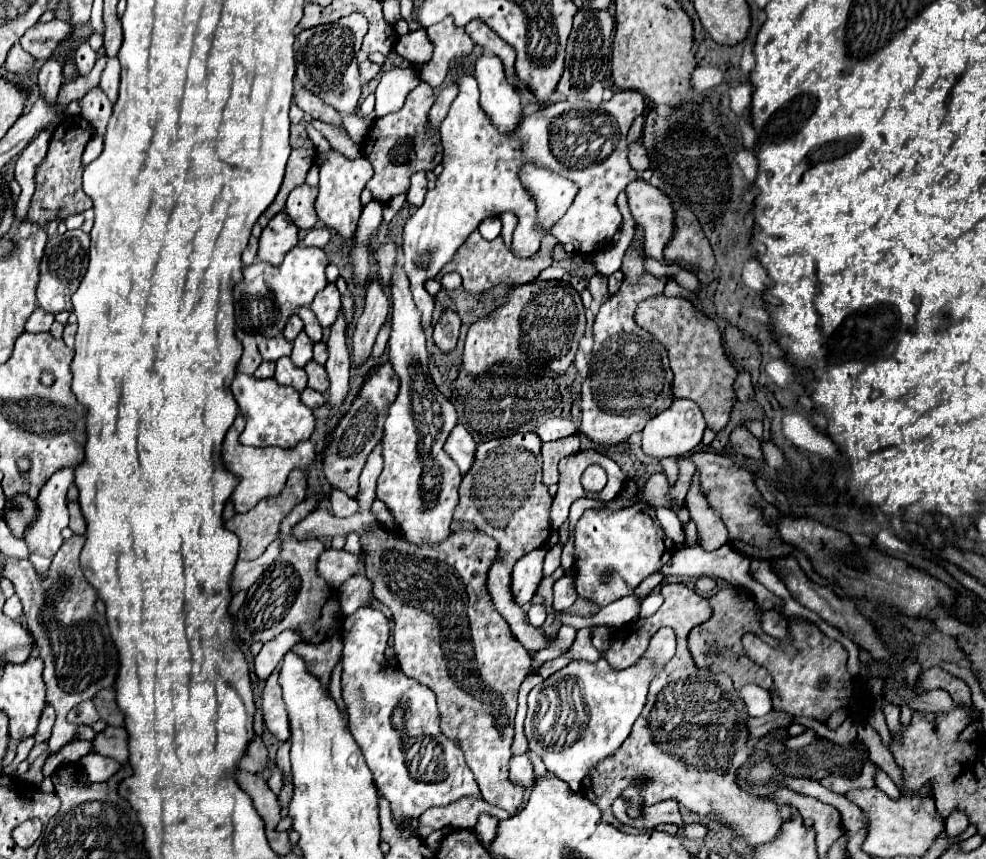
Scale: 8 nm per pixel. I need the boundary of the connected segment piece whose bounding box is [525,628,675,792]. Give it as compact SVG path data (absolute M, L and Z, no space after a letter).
M663 628L651 640L647 658L643 658L639 666L631 666L631 670L613 670L603 660L593 664L575 660L567 664L529 692L529 710L525 718L529 750L543 760L547 770L577 792L591 766L611 756L629 736L633 722L645 706L651 674L657 674L659 666L663 666L667 658L673 658L673 654L675 632L671 628Z

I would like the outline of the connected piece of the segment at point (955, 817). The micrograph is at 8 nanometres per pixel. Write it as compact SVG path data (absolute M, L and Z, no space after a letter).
M955 812L945 820L945 832L947 832L949 838L959 836L967 826L969 826L969 820L967 820L967 816L963 812Z

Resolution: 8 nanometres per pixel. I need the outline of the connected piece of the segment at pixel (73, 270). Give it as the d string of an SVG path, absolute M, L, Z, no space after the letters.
M67 230L63 236L49 238L45 246L45 254L39 264L39 286L37 286L37 302L43 310L57 314L63 310L73 310L71 296L79 288L89 260L89 234L83 230Z

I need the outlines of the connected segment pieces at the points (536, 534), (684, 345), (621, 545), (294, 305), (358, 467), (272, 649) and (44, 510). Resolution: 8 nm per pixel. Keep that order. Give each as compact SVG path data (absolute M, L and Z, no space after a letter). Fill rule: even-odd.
M535 432L513 434L513 436L507 436L507 438L495 438L495 440L489 440L489 442L481 444L477 448L473 468L469 470L469 474L463 478L463 482L459 486L459 504L457 504L455 514L453 514L455 520L471 522L479 530L483 530L485 534L491 534L499 542L499 558L497 558L495 566L491 568L491 574L489 574L489 580L487 580L487 588L489 588L489 594L493 598L495 610L505 618L505 622L509 624L509 628L513 630L513 634L517 636L517 640L531 654L537 652L537 650L549 648L553 638L547 638L547 634L541 628L533 628L529 624L529 618L523 612L523 608L519 604L515 604L513 596L511 596L511 570L513 570L513 566L515 566L515 562L519 558L523 558L525 554L529 554L529 552L545 546L547 538L551 534L549 508L551 508L553 496L549 494L547 486L541 484L543 456L539 454L539 450L541 450L541 440L539 440L539 436Z
M665 294L643 300L635 310L635 322L643 330L653 334L667 350L671 370L675 374L673 396L687 398L699 404L707 420L707 426L713 432L725 428L731 416L731 408L737 400L733 388L737 378L737 368L725 354L723 338L717 324L699 310L695 310L691 302L683 298L667 298Z
M633 506L621 512L587 510L575 524L573 534L577 596L595 602L601 608L633 594L647 576L659 572L673 556L673 550L667 550L665 546L663 530L659 530L657 522L651 518L651 510L643 506ZM603 570L611 572L607 582L599 580Z
M295 246L285 254L285 260L279 266L263 264L263 272L255 270L255 264L243 268L243 280L233 288L237 328L253 336L279 336L287 326L289 316L295 314L301 306L309 306L315 294L327 286L327 266L329 258L321 248Z
M385 362L369 374L359 398L353 402L351 410L347 410L347 414L343 416L343 422L339 422L339 426L335 428L335 438L323 454L323 470L325 470L327 482L333 488L345 492L349 498L357 496L359 474L367 462L367 456L373 452L373 448L377 446L377 442L383 436L383 422L385 422L387 410L395 402L397 394L399 394L399 378L397 378L395 370L391 368L391 364Z
M291 630L279 634L271 642L265 642L263 648L261 648L261 652L255 658L255 676L259 680L267 680L271 676L271 672L275 670L275 666L279 664L279 660L297 642L301 642L301 638L297 636L297 632L291 632Z
M59 470L47 480L47 486L41 490L41 494L37 498L37 516L25 530L25 542L27 542L29 550L31 550L29 560L31 560L31 564L35 566L35 570L39 574L45 574L49 570L49 564L51 564L53 556L57 554L59 546L63 544L61 530L67 528L67 524L69 524L69 512L67 512L67 506L65 506L65 494L67 494L67 486L71 482L73 482L73 472L71 470Z

